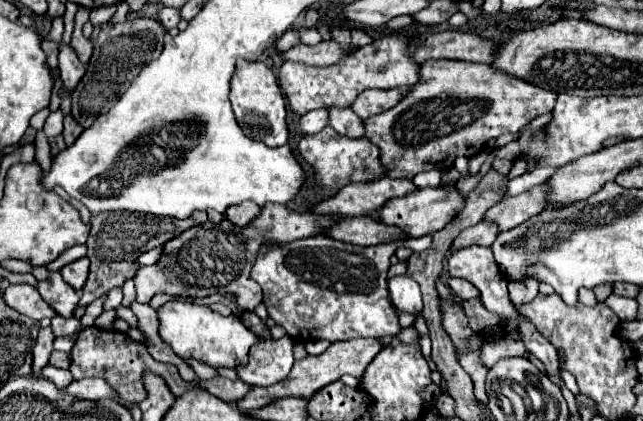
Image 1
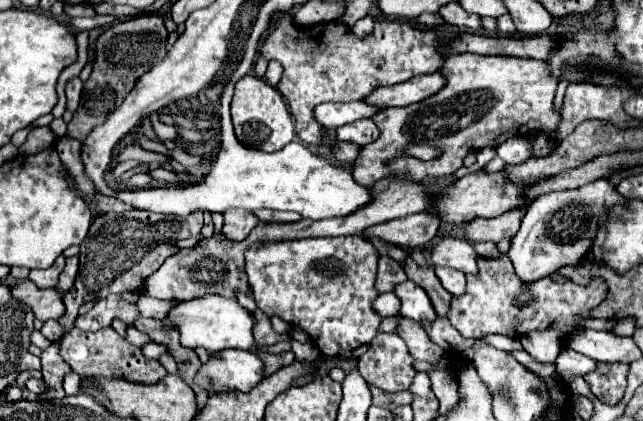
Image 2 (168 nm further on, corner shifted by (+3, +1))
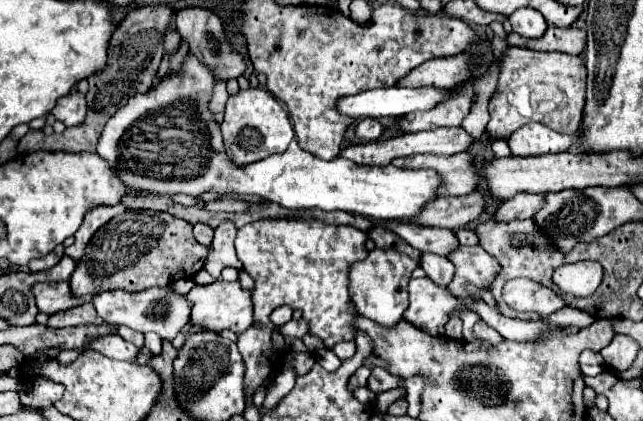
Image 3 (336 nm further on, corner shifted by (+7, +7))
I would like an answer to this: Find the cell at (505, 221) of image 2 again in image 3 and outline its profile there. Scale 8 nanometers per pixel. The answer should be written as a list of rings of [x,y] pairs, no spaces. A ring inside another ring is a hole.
[[[518,194],[504,204],[498,206],[498,210],[492,214],[494,220],[528,220],[532,214],[544,204],[544,194]]]

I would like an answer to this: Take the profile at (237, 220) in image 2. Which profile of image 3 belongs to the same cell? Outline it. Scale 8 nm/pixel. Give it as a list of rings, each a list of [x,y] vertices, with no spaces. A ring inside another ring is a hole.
[[[224,220],[214,232],[214,242],[212,242],[214,254],[208,256],[204,264],[204,270],[210,276],[220,278],[224,266],[234,266],[234,268],[242,266],[234,252],[234,238],[236,238],[236,224],[232,220]]]

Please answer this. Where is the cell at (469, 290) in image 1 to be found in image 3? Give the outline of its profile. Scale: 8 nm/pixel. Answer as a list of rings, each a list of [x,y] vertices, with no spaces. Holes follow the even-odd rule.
[[[424,254],[420,260],[420,266],[424,268],[426,276],[434,280],[438,286],[448,286],[454,278],[454,264],[446,256]]]

